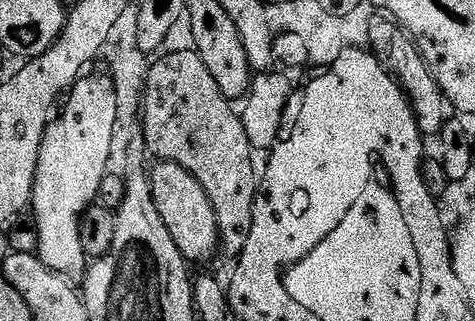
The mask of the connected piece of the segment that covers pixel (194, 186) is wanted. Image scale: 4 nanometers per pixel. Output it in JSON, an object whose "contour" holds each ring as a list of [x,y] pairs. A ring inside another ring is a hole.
{"contour":[[[162,160],[156,161],[150,167],[149,177],[157,212],[161,212],[161,220],[165,220],[169,236],[173,236],[173,244],[177,244],[188,263],[207,262],[215,253],[218,255],[221,243],[217,216],[205,188],[201,188],[199,181],[185,168],[181,168],[181,164]]]}

